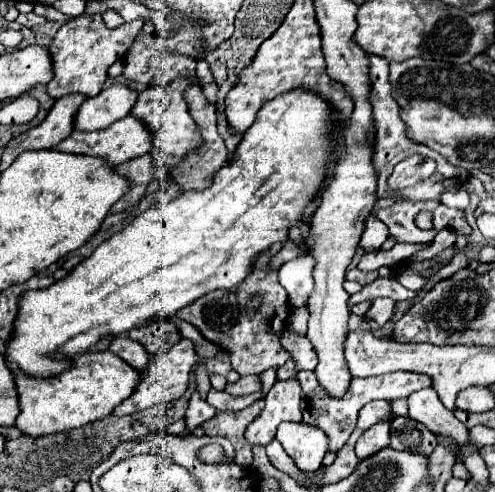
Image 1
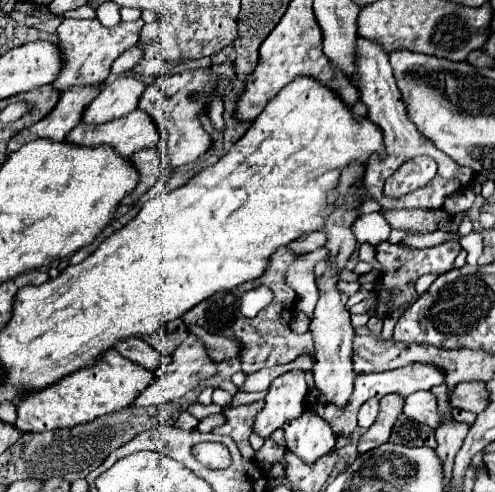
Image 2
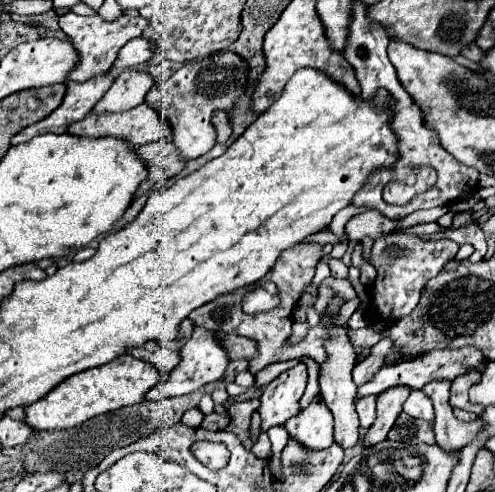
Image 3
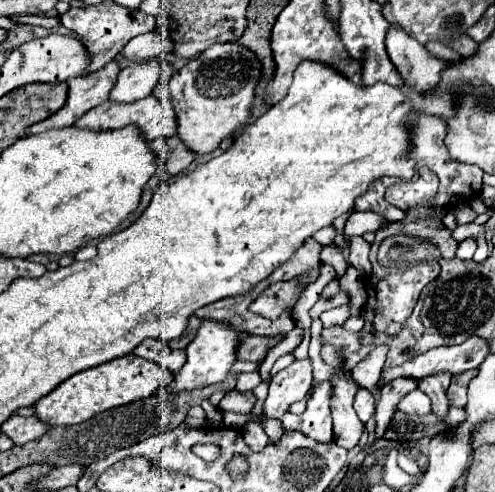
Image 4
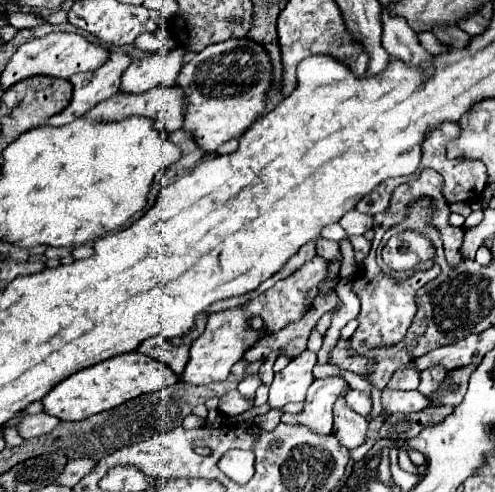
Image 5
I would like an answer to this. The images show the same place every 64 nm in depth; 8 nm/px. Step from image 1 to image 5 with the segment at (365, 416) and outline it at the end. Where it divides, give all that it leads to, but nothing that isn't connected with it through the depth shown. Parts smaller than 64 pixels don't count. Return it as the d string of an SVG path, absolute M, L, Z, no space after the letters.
M350 390L348 396L346 396L350 408L354 412L358 412L360 416L368 416L370 410L372 410L372 400L370 400L370 394L368 392L360 392L360 390Z

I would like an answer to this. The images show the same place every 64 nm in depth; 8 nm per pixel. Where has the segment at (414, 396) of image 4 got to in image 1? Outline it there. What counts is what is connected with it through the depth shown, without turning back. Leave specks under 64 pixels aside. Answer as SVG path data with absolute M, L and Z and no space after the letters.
M434 388L412 392L412 396L408 396L408 406L410 406L410 418L430 428L430 432L450 436L460 446L472 444L470 430L454 416L452 410L444 408Z

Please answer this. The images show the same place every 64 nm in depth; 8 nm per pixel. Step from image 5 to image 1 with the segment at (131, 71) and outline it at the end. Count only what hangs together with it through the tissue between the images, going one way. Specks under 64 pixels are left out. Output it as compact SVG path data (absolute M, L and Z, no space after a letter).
M114 84L102 90L92 100L84 100L74 116L74 130L96 132L108 128L112 122L128 116L136 102L136 92L126 84Z

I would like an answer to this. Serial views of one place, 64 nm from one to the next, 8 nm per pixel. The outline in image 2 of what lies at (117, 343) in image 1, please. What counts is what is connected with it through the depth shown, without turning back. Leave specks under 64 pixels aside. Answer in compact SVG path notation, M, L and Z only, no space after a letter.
M126 338L120 340L114 346L116 352L120 352L124 358L128 358L130 362L142 366L142 368L156 368L156 364L160 364L160 360L164 360L164 356L160 352L156 352L152 346L148 346L144 340L140 338Z

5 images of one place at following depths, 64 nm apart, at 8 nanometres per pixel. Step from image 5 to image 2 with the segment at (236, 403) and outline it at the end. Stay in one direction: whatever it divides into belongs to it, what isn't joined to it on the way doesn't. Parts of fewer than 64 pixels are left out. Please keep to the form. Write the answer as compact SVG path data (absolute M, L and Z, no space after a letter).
M258 400L258 402L252 402L252 404L244 404L244 406L236 406L236 408L228 408L228 410L224 410L226 422L222 426L212 428L212 432L232 436L232 440L236 442L240 454L246 460L254 460L256 452L252 450L252 446L248 442L248 436L252 432L252 420L262 408L264 408L264 400Z

